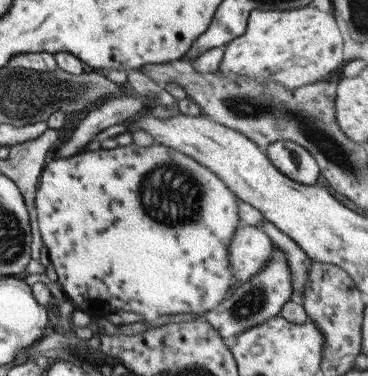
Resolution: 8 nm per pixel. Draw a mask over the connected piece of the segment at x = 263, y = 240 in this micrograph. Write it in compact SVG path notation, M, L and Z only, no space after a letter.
M240 224L236 234L232 236L232 242L228 246L228 260L232 266L232 274L236 280L247 281L252 276L258 274L266 263L269 263L273 255L274 244L270 238L258 227Z

